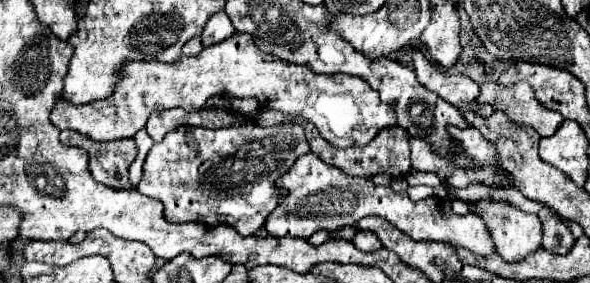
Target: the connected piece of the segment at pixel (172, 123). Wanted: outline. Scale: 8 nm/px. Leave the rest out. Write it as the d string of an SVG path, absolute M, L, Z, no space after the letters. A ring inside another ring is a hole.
M168 110L168 112L154 112L148 118L146 130L154 142L160 142L168 132L176 130L184 124L184 110Z

